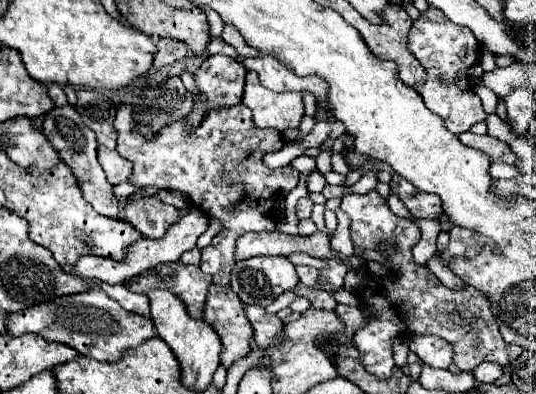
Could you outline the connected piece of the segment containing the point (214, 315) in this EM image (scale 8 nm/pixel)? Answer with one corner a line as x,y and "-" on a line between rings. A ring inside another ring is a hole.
210,286
204,320
214,326
214,330
222,336
224,350
220,354
220,362
226,368
230,368
236,360
244,358
252,350
254,328
246,318
242,306
242,300
238,298
238,294
234,294
230,286

